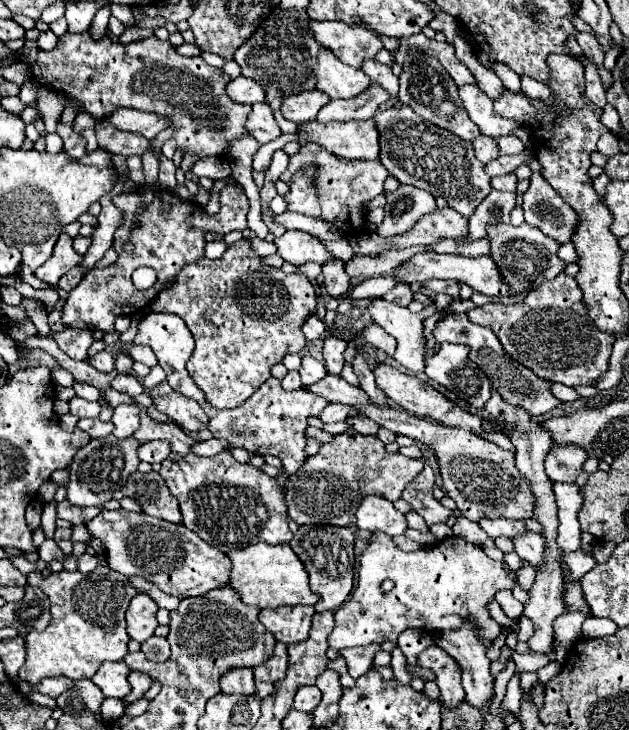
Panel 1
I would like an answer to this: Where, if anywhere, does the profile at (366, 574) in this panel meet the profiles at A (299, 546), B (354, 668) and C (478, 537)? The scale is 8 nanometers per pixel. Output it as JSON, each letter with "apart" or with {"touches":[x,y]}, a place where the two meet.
{"A":{"touches":[346,599]},"B":{"touches":[359,645]},"C":{"touches":[468,541]}}

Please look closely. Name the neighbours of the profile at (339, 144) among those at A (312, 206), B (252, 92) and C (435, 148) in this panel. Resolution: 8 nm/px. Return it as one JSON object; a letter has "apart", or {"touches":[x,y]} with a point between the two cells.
{"A":"apart","B":"apart","C":{"touches":[378,136]}}

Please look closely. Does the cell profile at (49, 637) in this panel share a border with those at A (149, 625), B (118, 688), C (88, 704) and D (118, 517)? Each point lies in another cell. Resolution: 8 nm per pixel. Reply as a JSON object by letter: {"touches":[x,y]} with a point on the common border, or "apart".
{"A":{"touches":[125,614]},"B":{"touches":[105,662]},"C":{"touches":[83,678]},"D":{"touches":[118,571]}}

